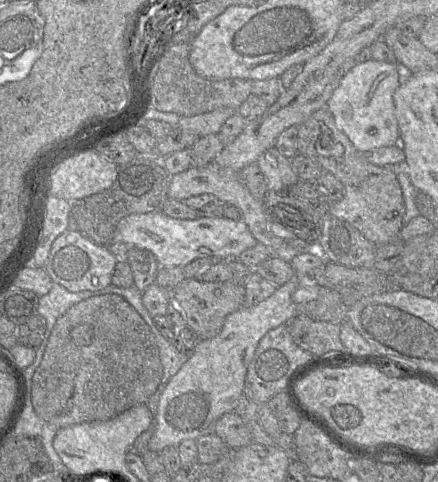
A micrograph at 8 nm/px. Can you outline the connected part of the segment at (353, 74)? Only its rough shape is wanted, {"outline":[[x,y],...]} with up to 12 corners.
{"outline":[[369,60],[326,104],[360,152],[399,143],[397,64]]}

